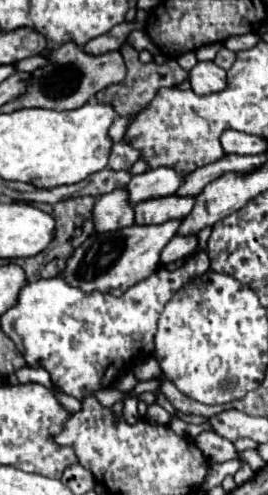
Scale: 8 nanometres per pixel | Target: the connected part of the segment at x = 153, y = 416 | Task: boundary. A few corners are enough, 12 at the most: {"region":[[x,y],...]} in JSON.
{"region":[[157,403],[148,406],[151,424],[169,425],[172,416]]}

